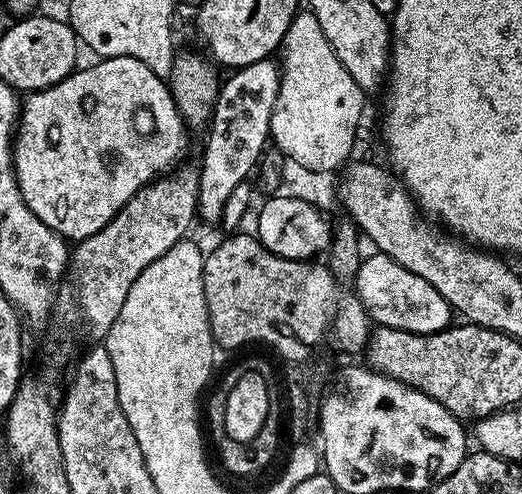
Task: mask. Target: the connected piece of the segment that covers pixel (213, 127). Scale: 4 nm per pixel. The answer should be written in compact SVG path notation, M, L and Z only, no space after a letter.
M266 59L259 63L251 63L247 67L230 72L229 78L220 82L217 100L213 103L213 115L207 126L209 138L205 141L205 154L199 164L199 191L197 192L197 217L200 220L220 222L223 207L227 207L227 199L239 183L243 183L256 170L262 150L270 144L269 124L272 107L276 101L279 65L276 60Z

